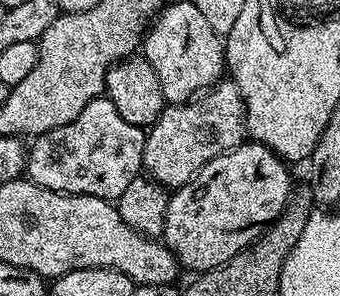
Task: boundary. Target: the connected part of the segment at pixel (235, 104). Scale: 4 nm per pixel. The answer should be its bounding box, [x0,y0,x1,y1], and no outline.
[143,80,248,188]

